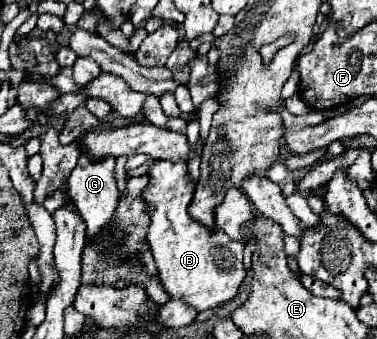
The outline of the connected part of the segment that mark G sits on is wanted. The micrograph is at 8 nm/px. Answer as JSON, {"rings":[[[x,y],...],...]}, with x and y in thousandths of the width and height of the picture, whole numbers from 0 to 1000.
{"rings":[[[218,451],[207,487],[180,522],[175,552],[212,640],[233,664],[233,699],[260,699],[260,687],[271,687],[271,676],[281,676],[302,646],[302,617],[313,617],[313,593],[318,593],[318,563],[308,552],[308,469],[286,463],[271,475],[244,475]]]}

